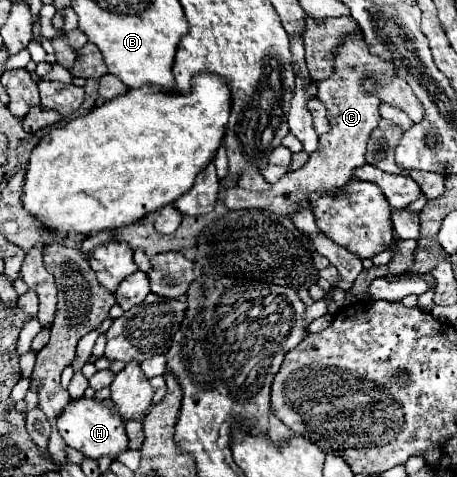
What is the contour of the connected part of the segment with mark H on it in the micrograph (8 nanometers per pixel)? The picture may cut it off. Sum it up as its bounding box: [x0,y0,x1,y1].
[57,397,129,459]

